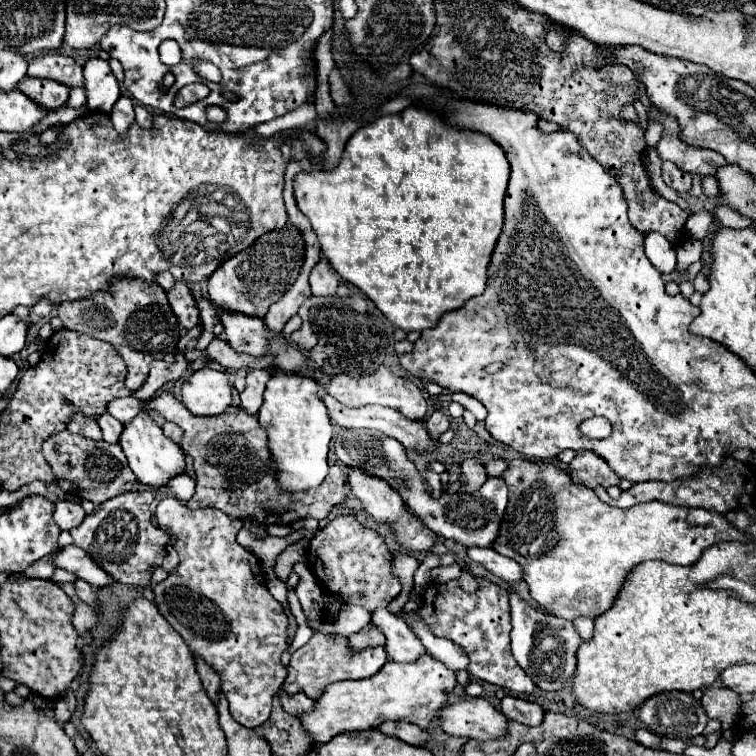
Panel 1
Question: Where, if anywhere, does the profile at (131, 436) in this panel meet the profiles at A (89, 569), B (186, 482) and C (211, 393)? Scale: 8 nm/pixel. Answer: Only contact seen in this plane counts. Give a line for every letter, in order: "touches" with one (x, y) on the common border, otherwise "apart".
A: apart
B: touches (172, 478)
C: apart

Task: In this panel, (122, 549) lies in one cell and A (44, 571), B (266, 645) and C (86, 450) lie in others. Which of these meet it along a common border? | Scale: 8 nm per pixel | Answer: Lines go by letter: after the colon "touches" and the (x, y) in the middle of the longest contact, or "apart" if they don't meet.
A: apart
B: touches (155, 522)
C: touches (113, 497)

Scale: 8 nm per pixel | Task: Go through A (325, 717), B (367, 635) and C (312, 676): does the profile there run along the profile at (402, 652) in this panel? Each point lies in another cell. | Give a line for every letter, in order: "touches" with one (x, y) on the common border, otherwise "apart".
A: touches (407, 662)
B: touches (381, 630)
C: touches (386, 652)

